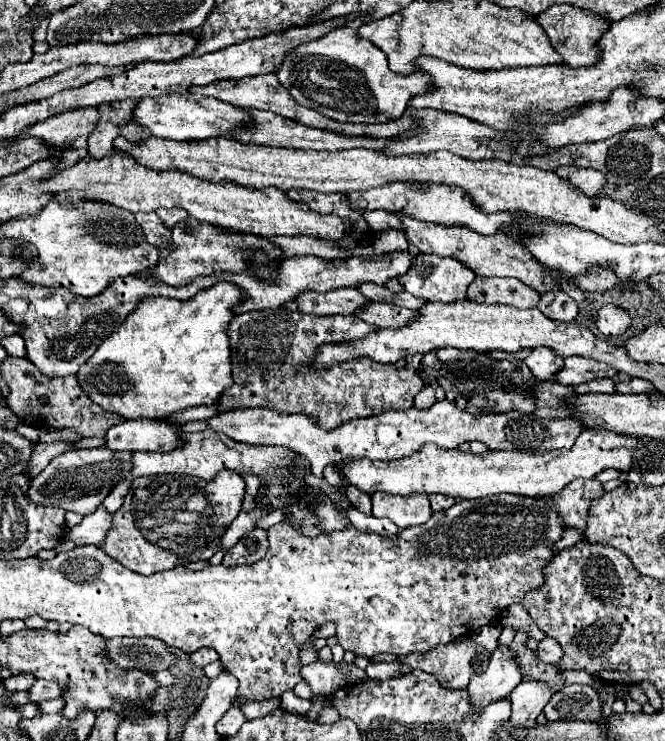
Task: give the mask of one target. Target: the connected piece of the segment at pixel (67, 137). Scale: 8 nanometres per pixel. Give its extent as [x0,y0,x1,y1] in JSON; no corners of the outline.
[26,108,98,172]

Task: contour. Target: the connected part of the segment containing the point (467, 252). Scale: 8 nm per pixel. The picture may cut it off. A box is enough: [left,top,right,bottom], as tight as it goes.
[396,212,558,294]

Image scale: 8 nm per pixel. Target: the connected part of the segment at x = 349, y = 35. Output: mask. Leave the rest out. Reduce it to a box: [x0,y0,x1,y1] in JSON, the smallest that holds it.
[276,26,430,124]

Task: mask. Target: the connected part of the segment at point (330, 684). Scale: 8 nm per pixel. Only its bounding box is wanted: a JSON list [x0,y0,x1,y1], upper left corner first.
[300,660,348,696]

